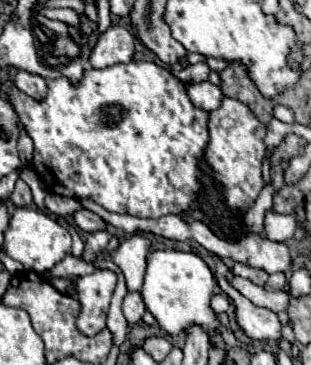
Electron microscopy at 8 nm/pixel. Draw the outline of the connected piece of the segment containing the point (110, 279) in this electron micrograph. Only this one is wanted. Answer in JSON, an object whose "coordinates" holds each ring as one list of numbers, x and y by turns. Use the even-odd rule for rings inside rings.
{"coordinates":[[101,269,99,273,75,279,75,293,81,303,77,329,83,335,95,335,101,329,105,329,109,301,115,283,117,283,117,275,109,269]]}

